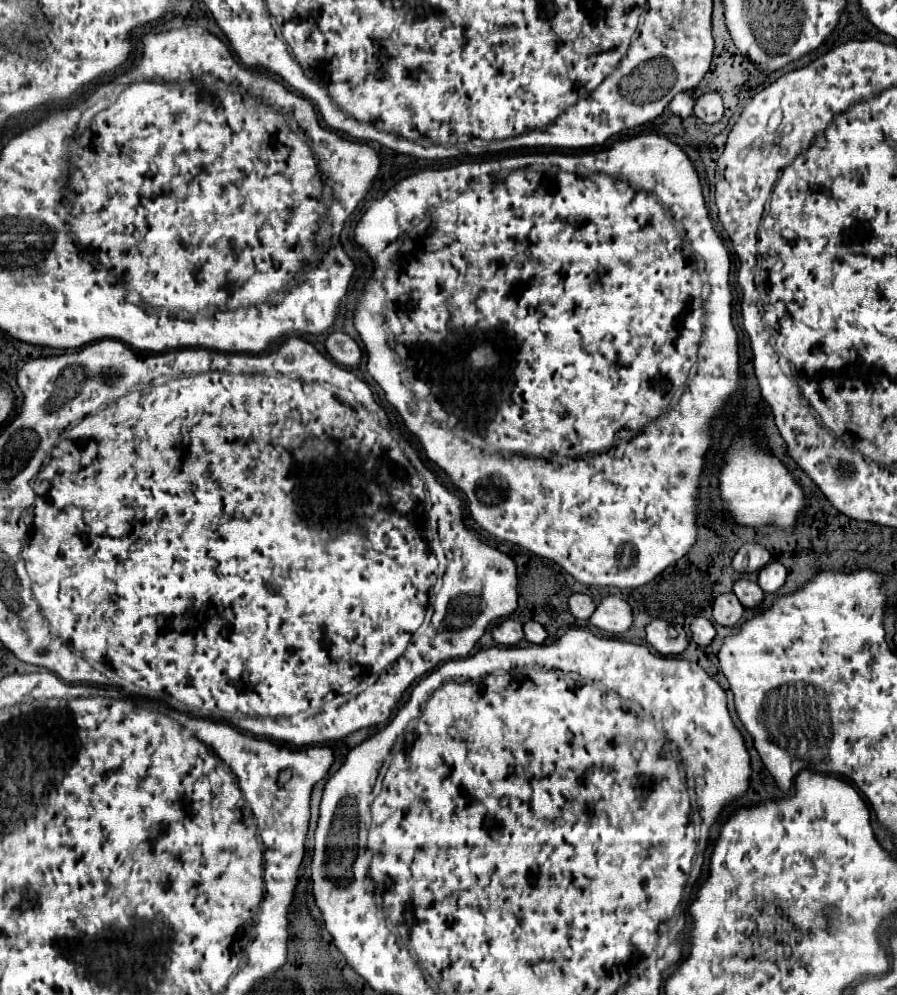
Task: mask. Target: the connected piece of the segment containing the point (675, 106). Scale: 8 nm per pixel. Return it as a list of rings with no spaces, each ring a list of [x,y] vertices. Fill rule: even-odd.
[[[686,92],[676,94],[674,100],[670,102],[670,110],[672,110],[676,116],[682,116],[682,118],[692,116],[692,110],[694,110],[694,100],[692,100],[692,96],[688,96]]]

